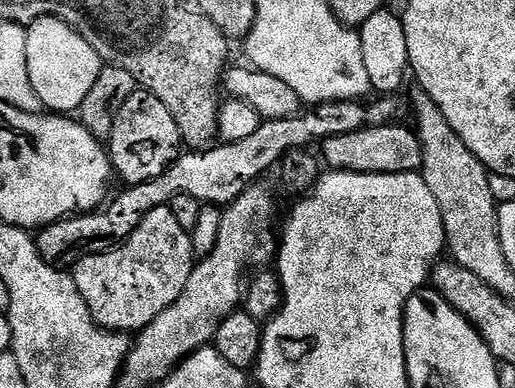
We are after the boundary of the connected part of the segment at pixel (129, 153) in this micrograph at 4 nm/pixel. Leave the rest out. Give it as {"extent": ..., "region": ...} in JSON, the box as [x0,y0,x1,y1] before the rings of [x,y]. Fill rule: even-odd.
{"extent":[105,97,176,186],"region":[[[146,97],[143,98],[122,99],[109,123],[111,139],[105,142],[110,169],[119,173],[123,184],[133,186],[145,180],[153,180],[153,176],[161,176],[161,172],[172,162],[176,153],[175,146],[171,143],[171,134],[163,127],[164,115]]]}

